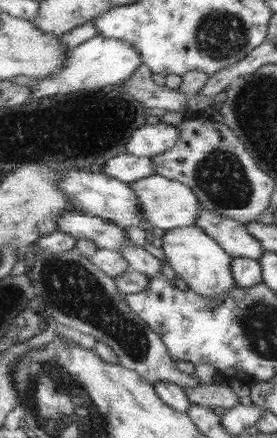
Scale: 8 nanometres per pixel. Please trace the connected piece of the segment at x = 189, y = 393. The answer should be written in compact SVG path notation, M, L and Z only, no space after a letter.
M211 383L199 384L194 388L184 388L186 398L190 404L194 403L205 407L220 406L220 408L228 409L238 404L239 396L236 396L229 384Z

